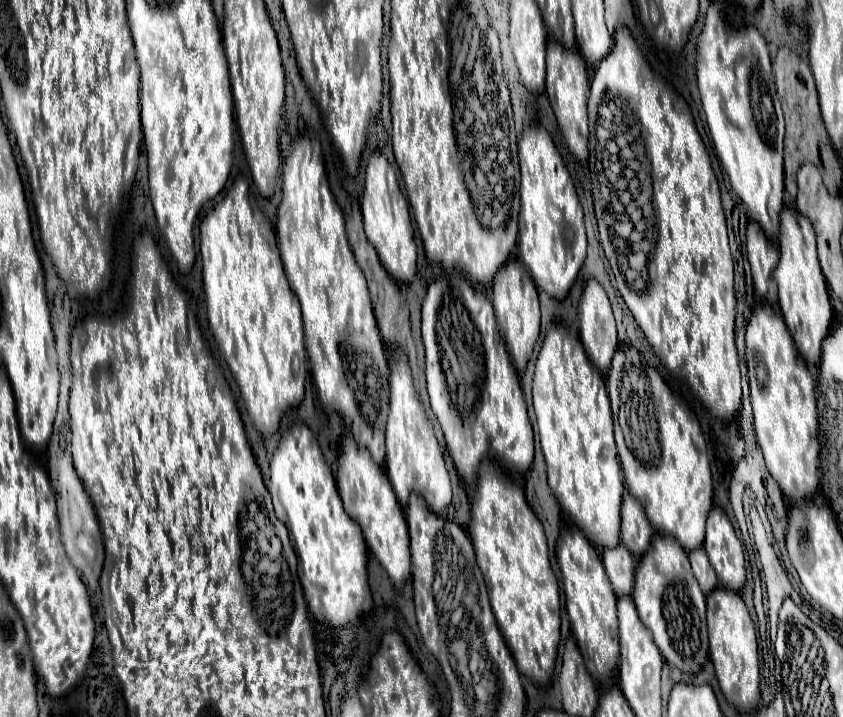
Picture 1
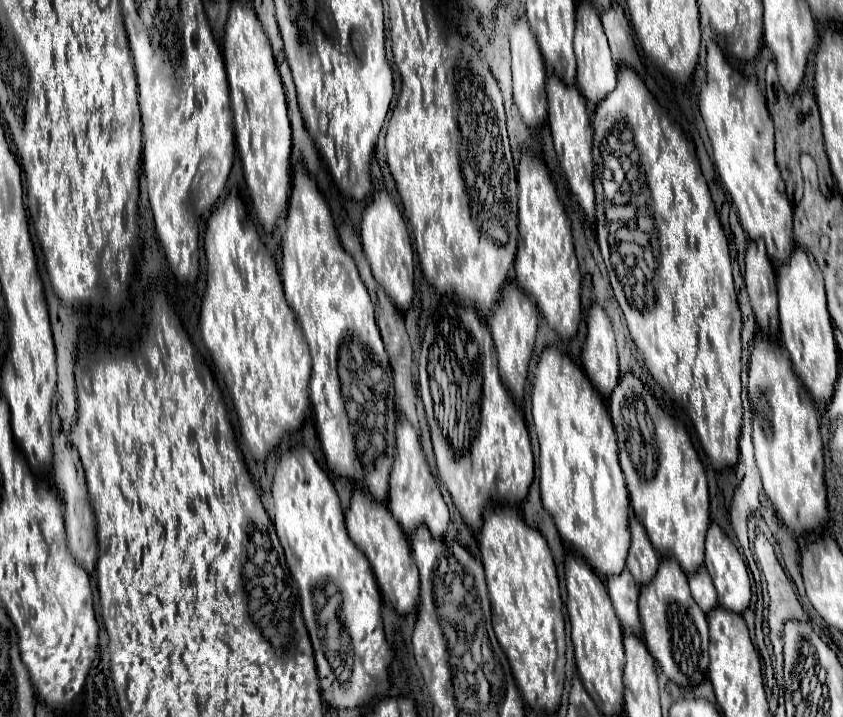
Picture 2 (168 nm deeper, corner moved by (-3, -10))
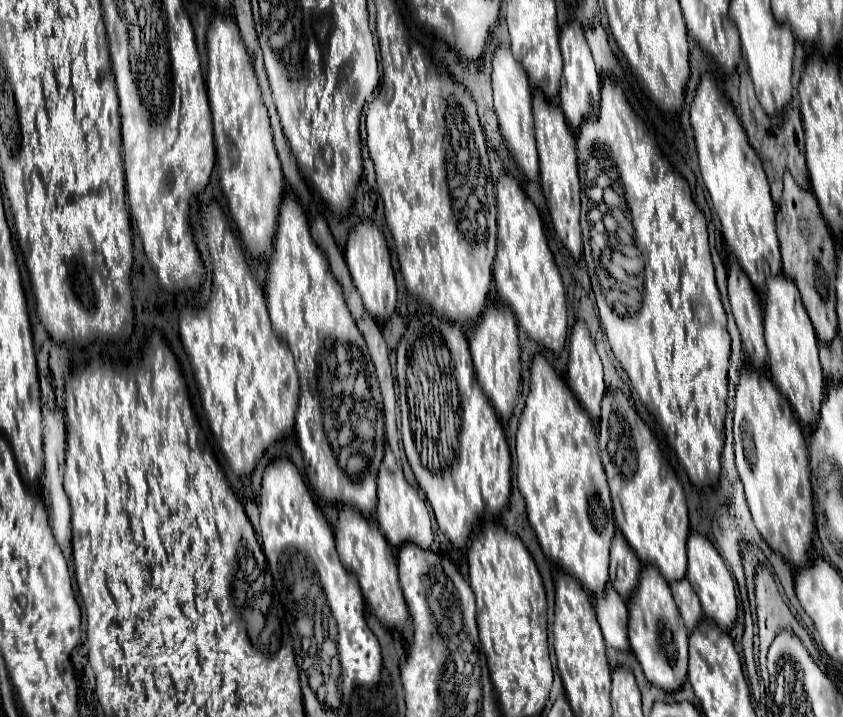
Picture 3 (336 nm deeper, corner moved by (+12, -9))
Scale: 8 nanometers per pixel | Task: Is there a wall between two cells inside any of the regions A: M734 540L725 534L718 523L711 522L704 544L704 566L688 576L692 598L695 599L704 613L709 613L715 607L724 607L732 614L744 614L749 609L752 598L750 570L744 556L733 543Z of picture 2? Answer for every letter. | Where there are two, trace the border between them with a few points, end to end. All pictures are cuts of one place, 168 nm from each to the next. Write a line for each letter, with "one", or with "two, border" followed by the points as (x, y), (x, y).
A: two, border (704, 565), (714, 586), (718, 605)

